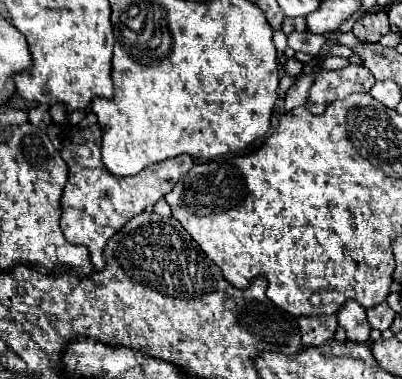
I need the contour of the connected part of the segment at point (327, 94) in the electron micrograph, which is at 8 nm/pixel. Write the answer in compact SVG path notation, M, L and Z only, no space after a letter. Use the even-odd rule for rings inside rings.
M349 64L341 70L319 72L309 90L307 110L321 114L333 100L345 98L353 92L369 92L375 84L375 76L363 68L363 64Z

